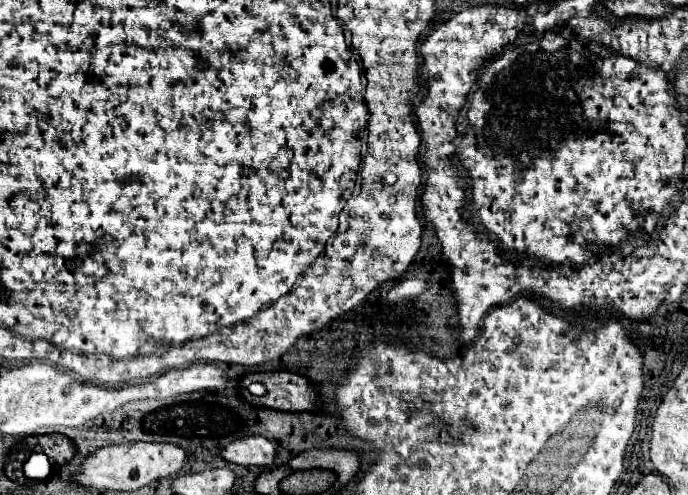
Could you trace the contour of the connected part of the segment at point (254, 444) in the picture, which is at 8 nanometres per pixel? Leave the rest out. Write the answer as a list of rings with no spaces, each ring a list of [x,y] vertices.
[[[243,436],[219,448],[221,458],[239,466],[271,466],[275,460],[273,444],[259,436]]]

